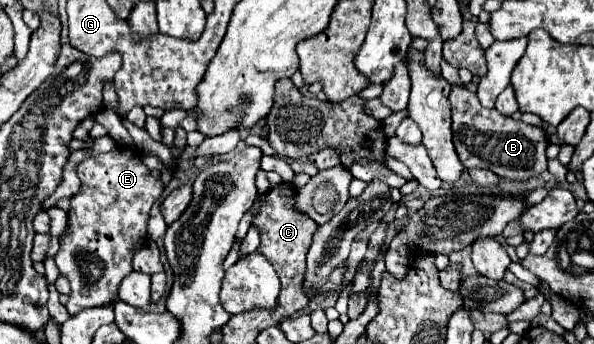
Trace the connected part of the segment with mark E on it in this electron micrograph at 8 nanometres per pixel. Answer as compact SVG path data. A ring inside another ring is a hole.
M115 147L113 151L105 155L87 157L77 165L77 175L81 179L81 189L77 195L71 197L71 211L69 211L69 223L63 233L61 249L55 255L55 263L71 283L71 295L67 301L67 311L71 315L79 313L87 307L103 307L111 305L119 299L119 283L133 271L131 259L139 247L147 241L147 221L153 203L163 193L163 183L155 177L151 177L149 169L143 165L141 155L133 153L127 147Z

